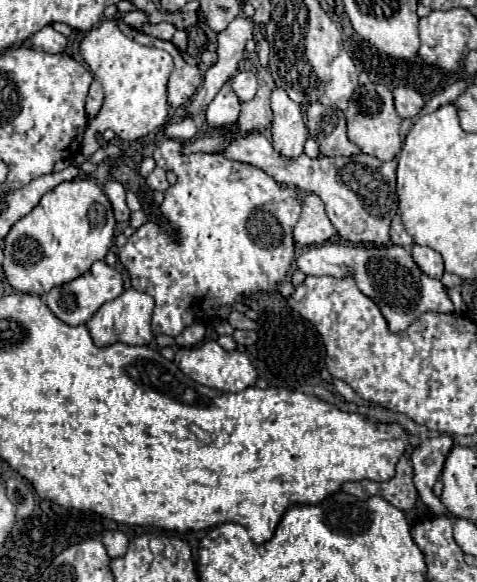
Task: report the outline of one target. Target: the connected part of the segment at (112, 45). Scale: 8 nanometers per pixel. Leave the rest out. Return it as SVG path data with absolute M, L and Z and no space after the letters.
M105 20L97 28L89 30L81 40L79 50L105 90L103 106L85 130L81 144L84 156L91 156L100 148L97 133L113 130L123 140L137 140L167 122L167 78L173 70L173 58L165 50L141 46L129 40L119 30L117 20Z

